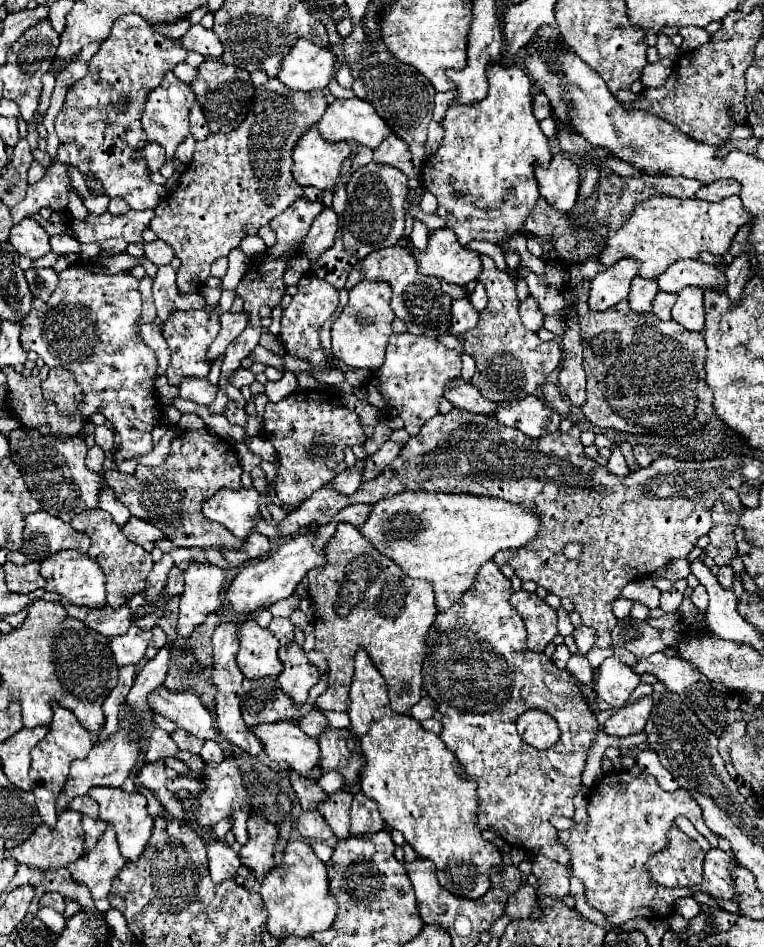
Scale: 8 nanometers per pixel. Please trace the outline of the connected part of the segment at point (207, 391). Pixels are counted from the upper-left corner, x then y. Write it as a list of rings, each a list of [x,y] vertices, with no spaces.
[[[184,378],[180,384],[180,396],[196,404],[212,404],[218,394],[218,384],[210,384],[206,378]]]

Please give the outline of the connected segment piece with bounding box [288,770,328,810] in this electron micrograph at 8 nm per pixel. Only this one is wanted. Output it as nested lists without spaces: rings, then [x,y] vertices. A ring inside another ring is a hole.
[[[290,770],[290,782],[292,782],[292,788],[294,792],[298,794],[300,798],[300,804],[302,804],[302,810],[316,810],[318,808],[318,802],[324,802],[328,798],[328,794],[322,792],[322,788],[314,782],[314,780],[308,780],[308,778],[302,778],[298,776],[298,772]]]

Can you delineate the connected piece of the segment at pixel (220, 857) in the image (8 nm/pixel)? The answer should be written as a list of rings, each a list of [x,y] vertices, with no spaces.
[[[216,838],[208,840],[206,852],[208,852],[210,876],[216,884],[222,880],[236,878],[236,870],[242,866],[242,862],[240,862],[238,854],[228,844],[224,844],[222,840],[216,840]]]

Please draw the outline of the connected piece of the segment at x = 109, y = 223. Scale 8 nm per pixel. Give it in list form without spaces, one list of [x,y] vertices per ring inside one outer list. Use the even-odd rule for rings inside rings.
[[[130,210],[124,216],[88,214],[88,220],[70,220],[78,242],[104,242],[108,238],[124,238],[130,242],[140,242],[142,232],[154,218],[154,210]]]

